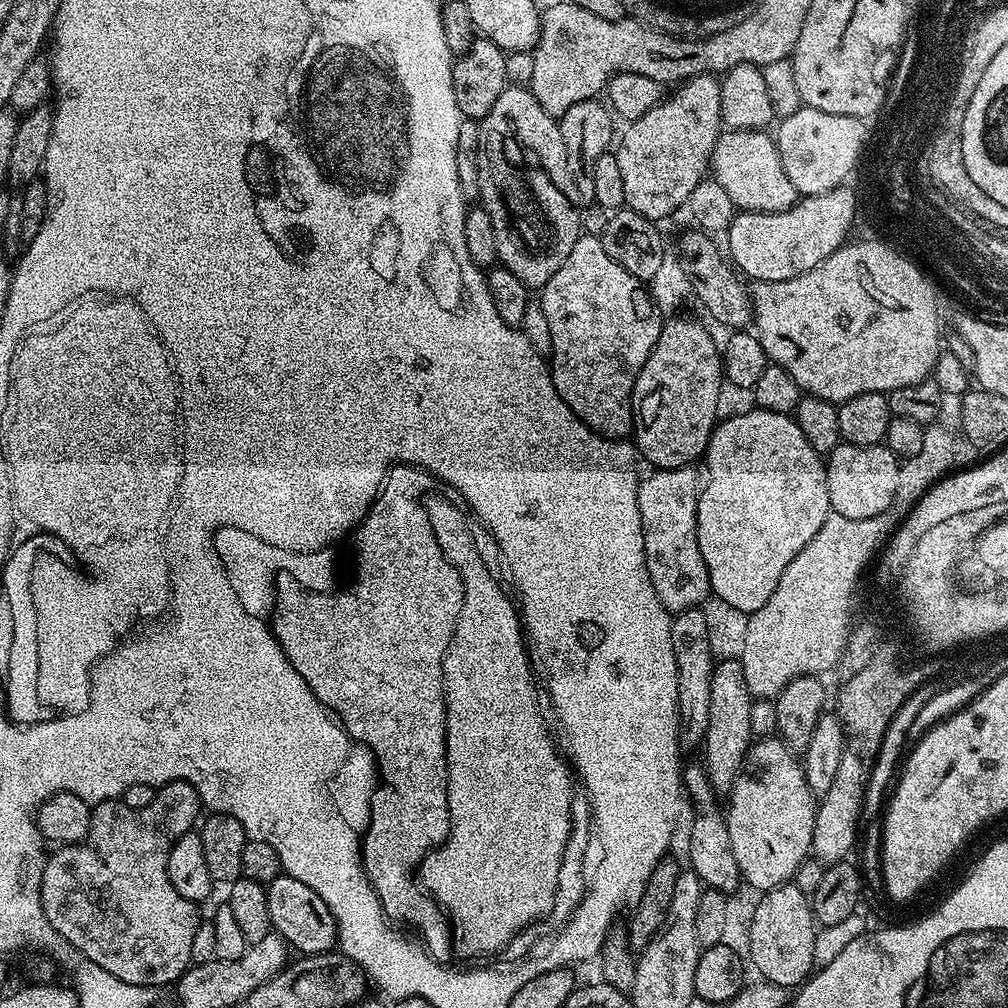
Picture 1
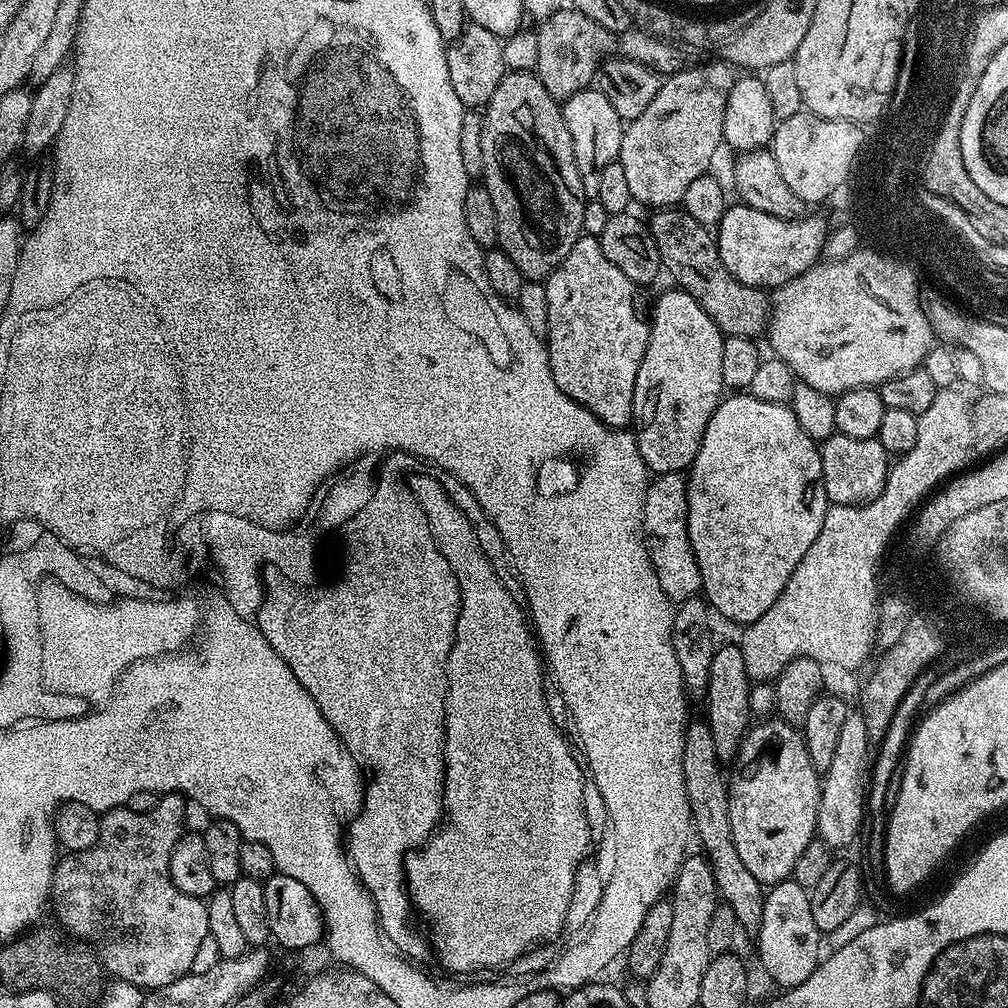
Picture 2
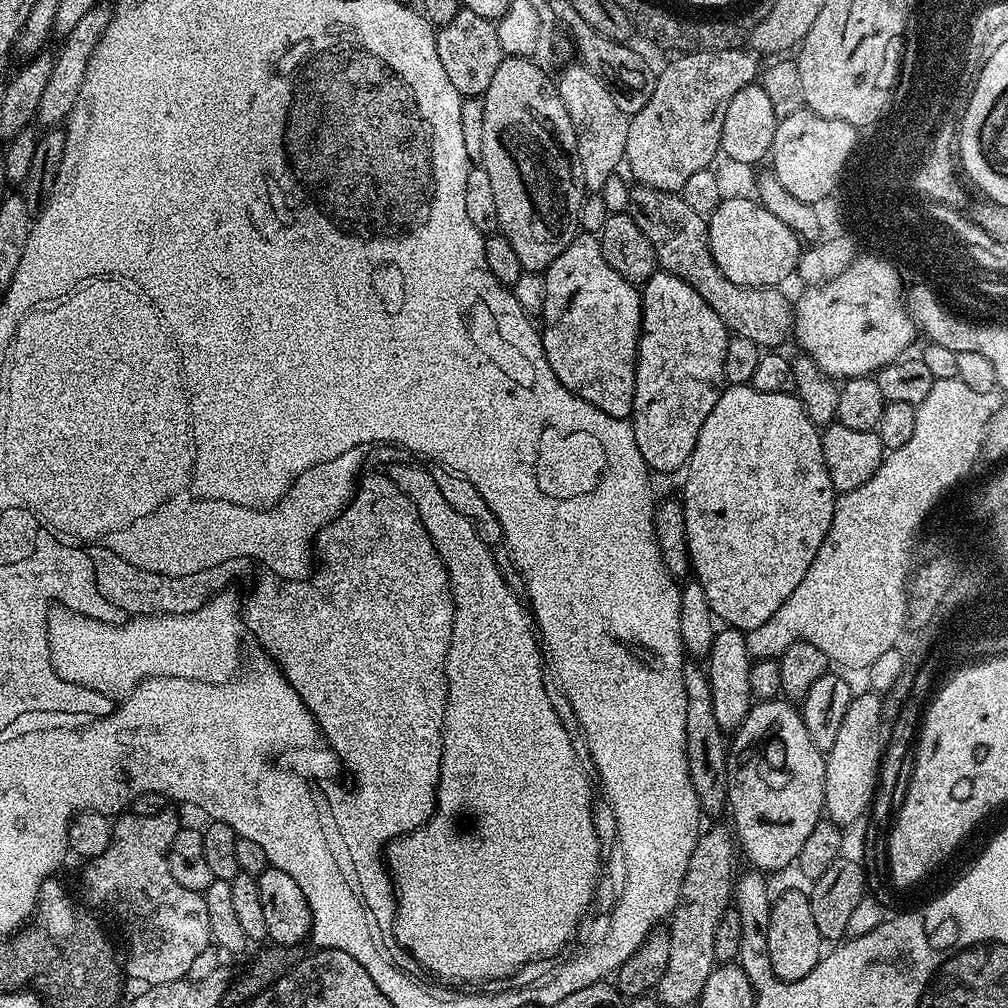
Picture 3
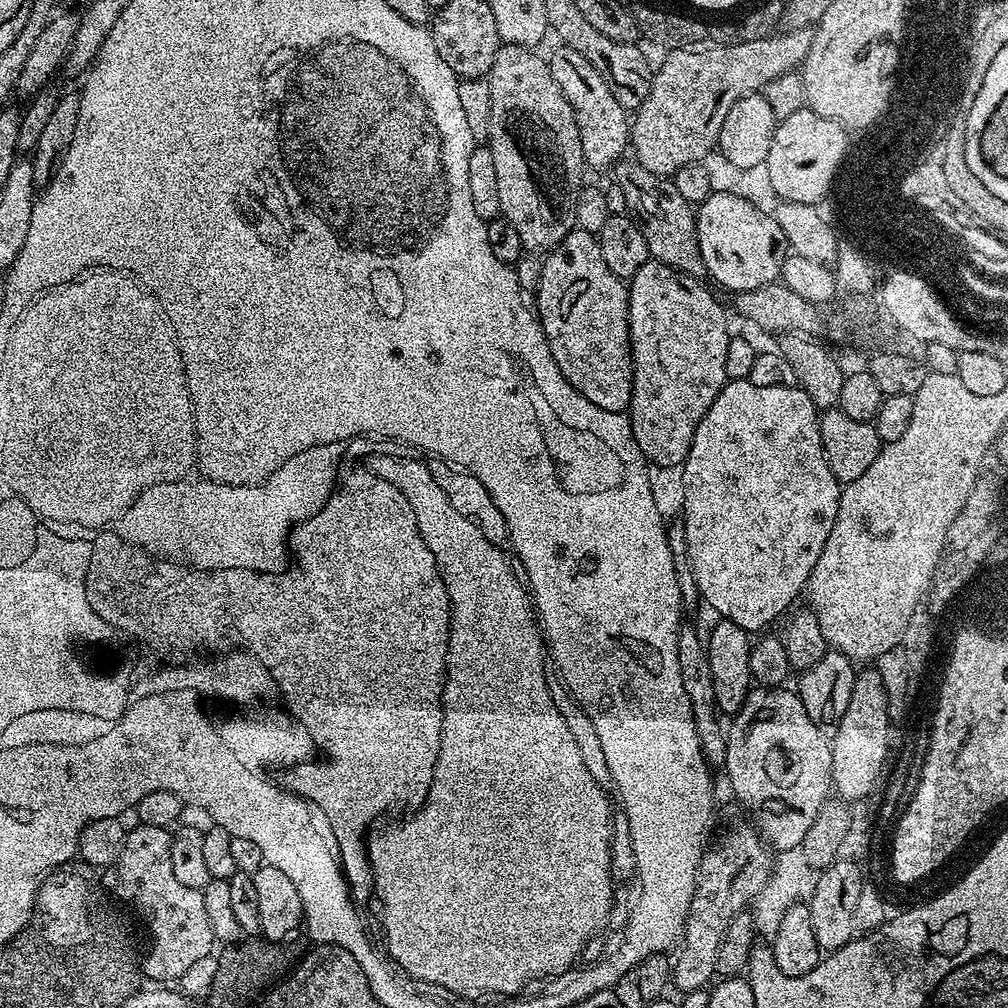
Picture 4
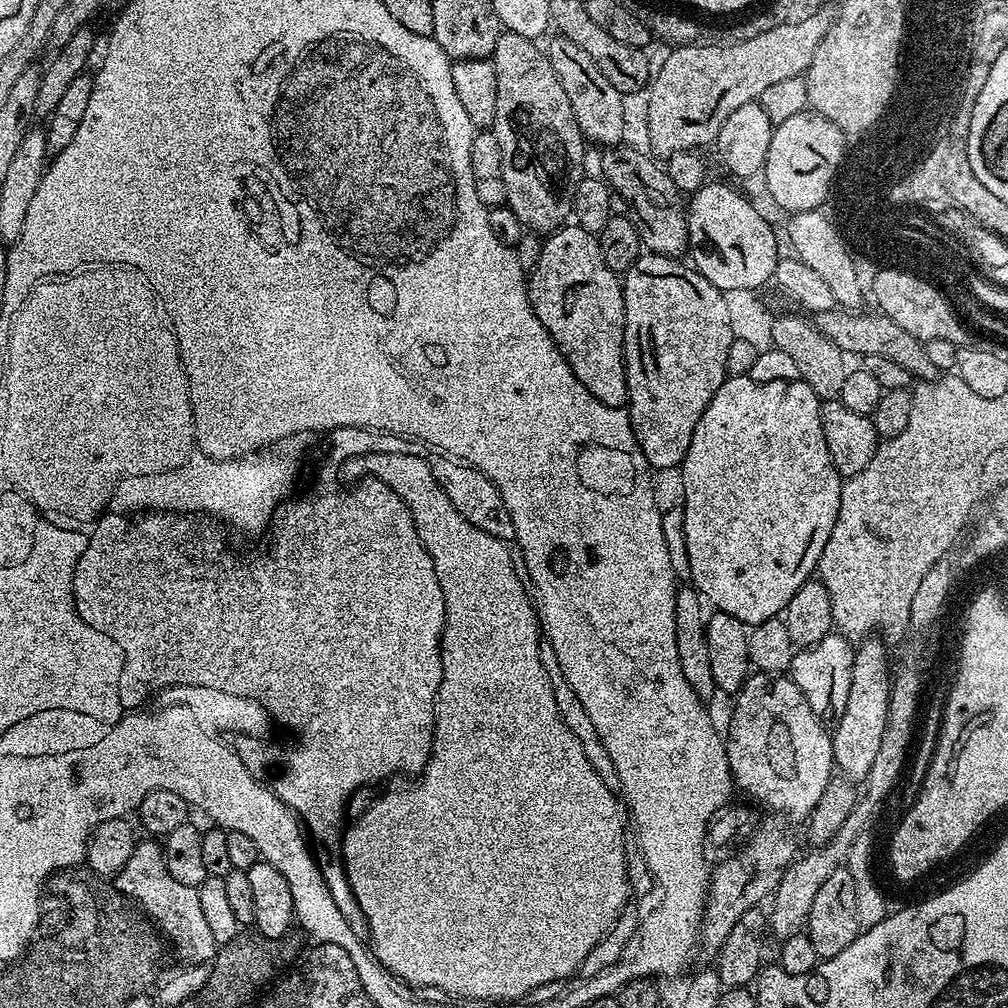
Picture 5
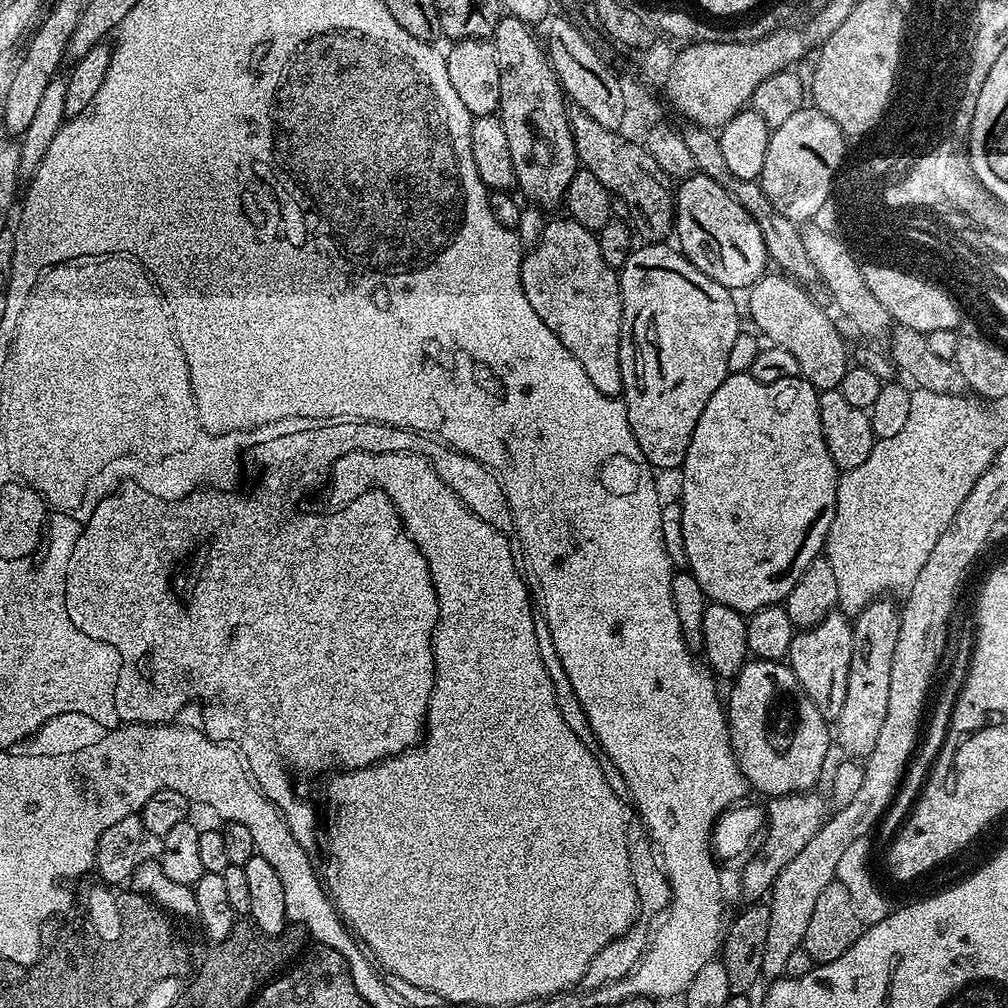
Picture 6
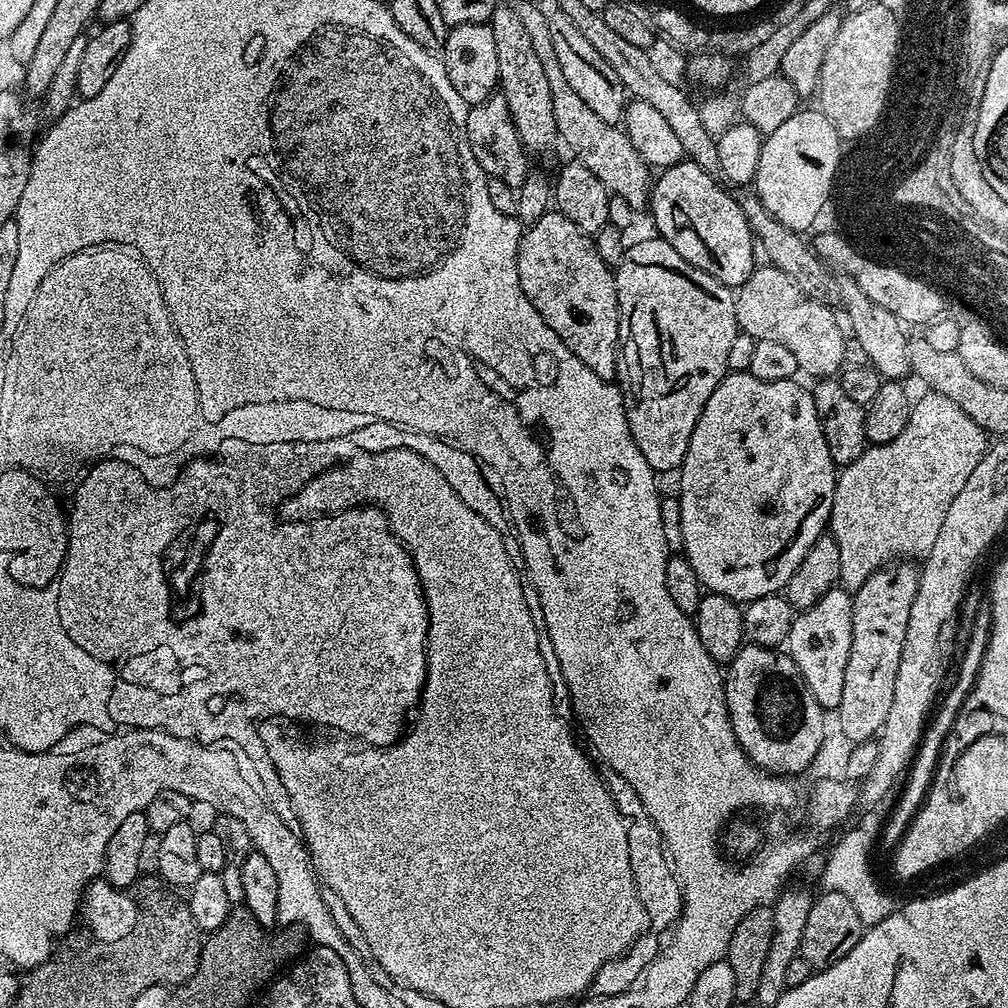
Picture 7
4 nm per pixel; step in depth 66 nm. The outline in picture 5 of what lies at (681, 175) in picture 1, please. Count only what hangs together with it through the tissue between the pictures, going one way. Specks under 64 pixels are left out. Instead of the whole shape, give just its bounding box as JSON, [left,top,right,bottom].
[647,4,836,158]

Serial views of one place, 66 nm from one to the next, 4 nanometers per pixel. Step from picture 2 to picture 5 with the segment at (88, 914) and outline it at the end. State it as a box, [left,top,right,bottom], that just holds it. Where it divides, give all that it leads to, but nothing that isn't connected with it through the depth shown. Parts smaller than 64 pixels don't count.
[114,838,218,965]

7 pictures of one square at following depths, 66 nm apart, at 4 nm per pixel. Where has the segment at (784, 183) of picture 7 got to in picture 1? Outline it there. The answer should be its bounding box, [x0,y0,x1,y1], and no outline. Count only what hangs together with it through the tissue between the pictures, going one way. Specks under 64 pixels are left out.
[774,106,864,197]

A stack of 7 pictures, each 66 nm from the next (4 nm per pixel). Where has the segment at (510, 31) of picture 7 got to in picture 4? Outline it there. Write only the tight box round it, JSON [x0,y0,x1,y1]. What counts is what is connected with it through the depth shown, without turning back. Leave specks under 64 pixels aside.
[486,43,586,254]

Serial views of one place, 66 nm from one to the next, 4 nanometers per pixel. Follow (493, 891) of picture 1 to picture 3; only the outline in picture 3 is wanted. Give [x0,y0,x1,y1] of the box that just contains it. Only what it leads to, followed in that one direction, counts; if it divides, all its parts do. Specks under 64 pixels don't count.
[386,476,596,984]

